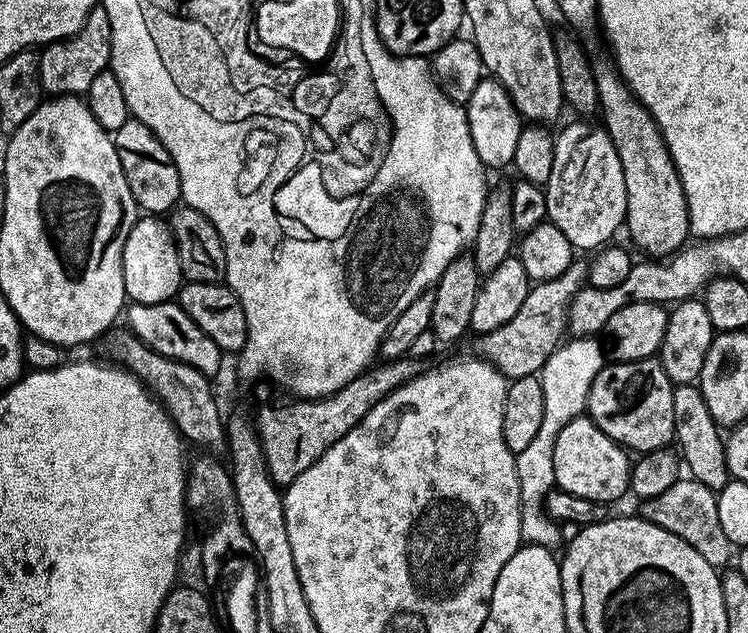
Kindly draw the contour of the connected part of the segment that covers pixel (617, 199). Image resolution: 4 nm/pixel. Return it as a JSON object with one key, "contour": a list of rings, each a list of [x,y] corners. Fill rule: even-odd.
{"contour":[[[596,122],[576,123],[580,124],[568,124],[555,133],[554,171],[546,185],[548,220],[566,234],[573,249],[596,250],[607,245],[625,223],[626,178],[607,130]]]}

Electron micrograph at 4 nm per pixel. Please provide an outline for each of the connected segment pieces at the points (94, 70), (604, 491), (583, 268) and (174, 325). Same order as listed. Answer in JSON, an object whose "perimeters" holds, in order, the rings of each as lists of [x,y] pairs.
{"perimeters":[[[[103,6],[90,10],[86,22],[73,36],[64,40],[55,40],[53,44],[43,45],[40,57],[40,85],[49,97],[83,97],[90,90],[97,74],[102,74],[112,62],[112,35],[110,17]]],[[[586,414],[566,422],[558,433],[558,442],[554,442],[554,474],[556,488],[562,492],[569,492],[578,498],[597,500],[605,506],[611,505],[611,500],[620,500],[629,491],[628,474],[630,471],[630,456],[621,445],[612,440]]],[[[576,258],[566,271],[558,274],[558,278],[533,283],[518,314],[514,314],[510,322],[498,326],[498,330],[485,332],[477,339],[480,340],[476,344],[480,351],[477,353],[493,364],[509,381],[537,375],[547,365],[550,354],[554,354],[554,350],[565,339],[568,332],[568,309],[580,289],[588,284],[589,267],[587,259]]],[[[165,302],[163,304],[134,304],[129,303],[126,308],[126,320],[128,316],[127,331],[138,337],[150,350],[162,354],[171,360],[182,362],[186,366],[194,366],[202,375],[216,378],[220,372],[220,359],[222,353],[220,347],[209,338],[186,310],[182,310],[179,302]]]]}

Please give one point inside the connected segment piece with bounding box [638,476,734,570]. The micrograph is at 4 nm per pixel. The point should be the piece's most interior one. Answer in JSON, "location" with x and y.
{"location":[689,509]}

